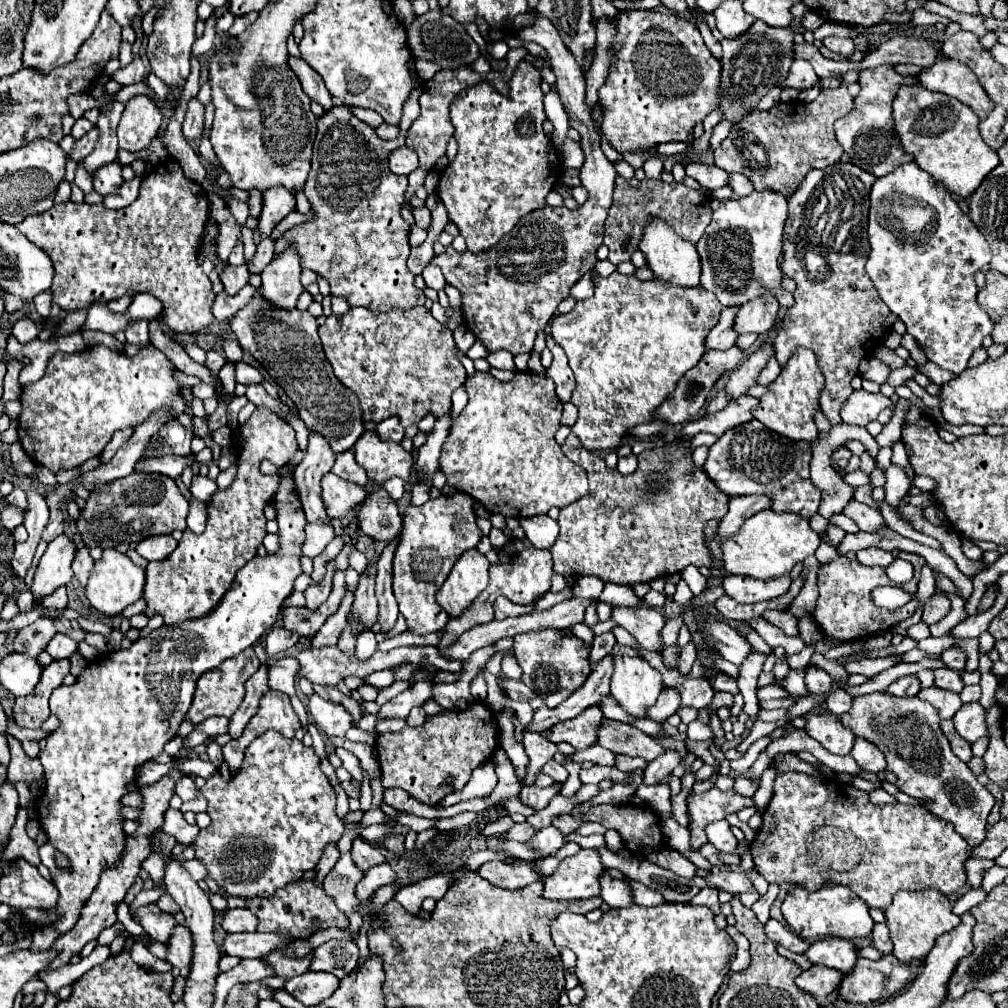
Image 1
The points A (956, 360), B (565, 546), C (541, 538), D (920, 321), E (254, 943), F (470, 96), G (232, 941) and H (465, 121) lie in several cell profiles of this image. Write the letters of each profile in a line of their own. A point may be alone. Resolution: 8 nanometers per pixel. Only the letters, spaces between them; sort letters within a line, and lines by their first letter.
A D
B
C
E G
F H

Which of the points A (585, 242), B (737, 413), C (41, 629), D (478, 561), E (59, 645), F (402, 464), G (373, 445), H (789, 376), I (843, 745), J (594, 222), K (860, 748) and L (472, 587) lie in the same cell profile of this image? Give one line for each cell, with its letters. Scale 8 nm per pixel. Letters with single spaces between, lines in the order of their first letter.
A J
B
C
D L
E
F G
H
I
K

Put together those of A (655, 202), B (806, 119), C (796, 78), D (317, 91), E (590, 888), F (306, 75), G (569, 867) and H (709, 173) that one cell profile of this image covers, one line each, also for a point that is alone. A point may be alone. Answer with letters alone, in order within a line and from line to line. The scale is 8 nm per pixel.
A
B
C
D F
E G
H

